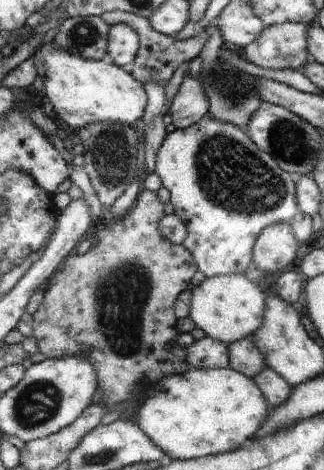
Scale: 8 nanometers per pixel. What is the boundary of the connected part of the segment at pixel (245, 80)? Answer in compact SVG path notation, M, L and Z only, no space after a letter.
M222 62L215 64L211 70L199 69L196 80L199 82L199 87L201 87L205 99L207 99L207 115L215 121L229 123L229 125L244 131L245 125L251 119L251 115L259 107L268 105L263 99L259 99L259 95L257 95L257 85L255 83L259 79L261 77L253 77Z

